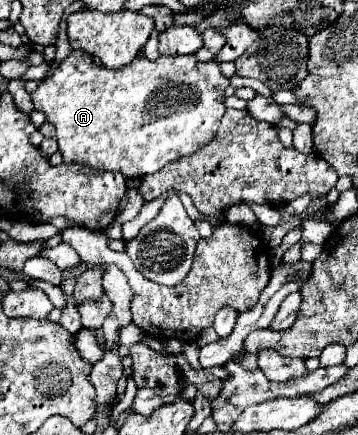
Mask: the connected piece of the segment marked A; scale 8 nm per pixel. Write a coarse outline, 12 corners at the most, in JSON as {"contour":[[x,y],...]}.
{"contour":[[194,56],[96,66],[30,96],[66,164],[154,174],[204,148],[228,78]]}

